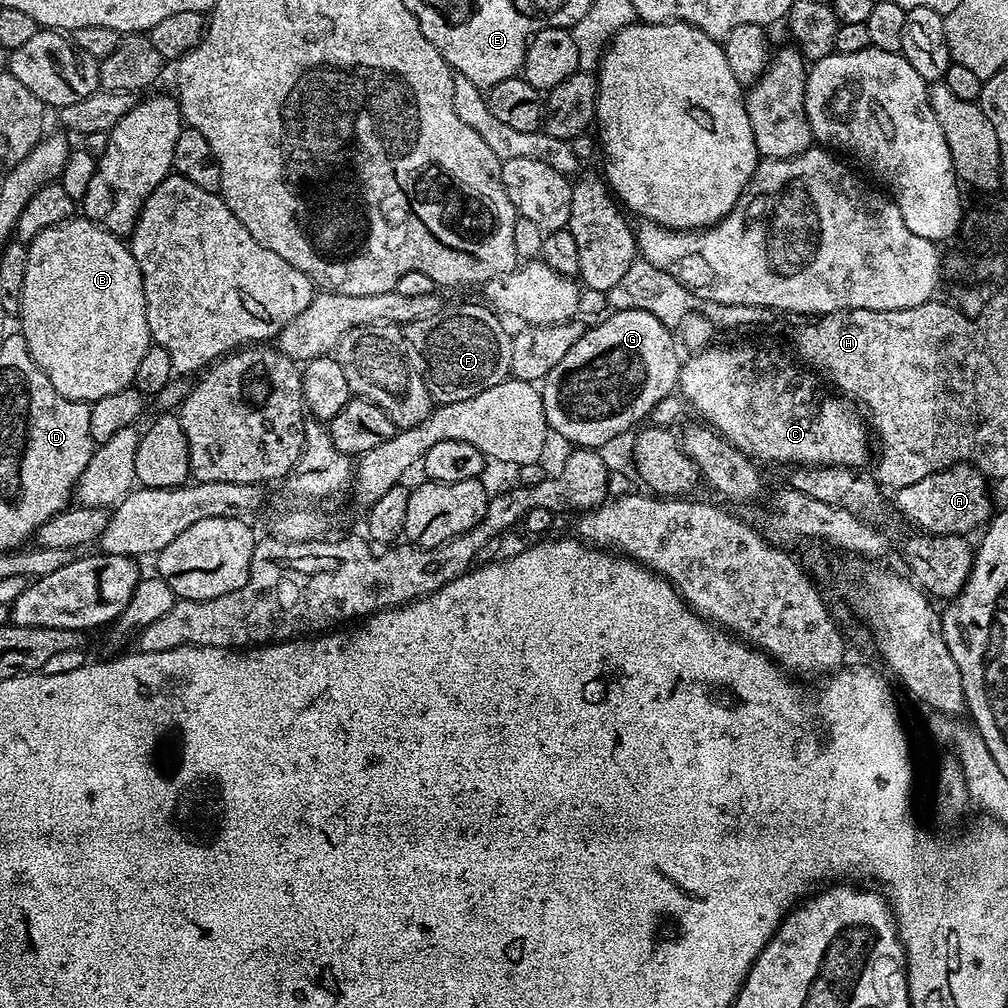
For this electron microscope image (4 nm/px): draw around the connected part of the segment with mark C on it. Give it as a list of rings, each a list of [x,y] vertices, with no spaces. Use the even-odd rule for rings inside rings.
[[[760,340],[757,344],[736,344],[733,348],[716,347],[709,346],[707,348],[701,348],[695,354],[689,355],[692,356],[689,360],[687,357],[681,363],[678,392],[690,405],[691,411],[693,408],[701,416],[699,419],[705,425],[711,426],[715,431],[719,432],[724,439],[731,442],[732,447],[742,450],[744,456],[750,457],[753,462],[759,462],[761,465],[788,464],[787,466],[823,466],[825,464],[840,464],[844,468],[854,469],[859,469],[863,465],[860,463],[868,456],[868,440],[870,444],[870,429],[865,417],[845,397],[839,394],[831,394],[832,396],[828,396],[829,389],[822,383],[821,377],[815,371],[805,367],[803,363],[798,362],[797,357],[789,349],[788,353],[782,345],[771,344],[768,340]]]

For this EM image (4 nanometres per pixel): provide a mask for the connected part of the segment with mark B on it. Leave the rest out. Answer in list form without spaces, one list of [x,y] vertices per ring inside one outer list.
[[[72,218],[65,223],[55,224],[42,230],[42,234],[35,236],[27,245],[27,249],[26,282],[23,283],[22,302],[18,313],[19,331],[26,338],[26,346],[34,358],[34,362],[38,362],[42,374],[46,374],[46,378],[50,378],[50,386],[54,386],[54,390],[58,390],[58,394],[62,394],[62,398],[85,402],[106,398],[106,394],[118,394],[118,390],[133,387],[134,373],[138,371],[146,350],[151,348],[153,343],[150,326],[146,322],[146,294],[142,286],[142,270],[134,258],[131,247],[121,237],[116,236],[113,232],[107,232],[101,224],[95,224],[94,221],[83,218]]]

